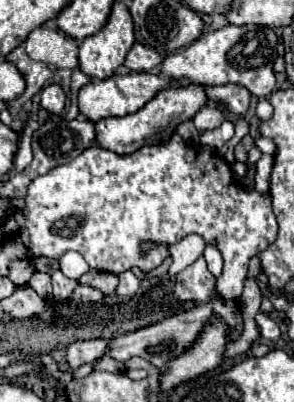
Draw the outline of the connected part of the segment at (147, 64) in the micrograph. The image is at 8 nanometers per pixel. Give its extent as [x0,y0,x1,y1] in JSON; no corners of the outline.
[123,43,165,71]

